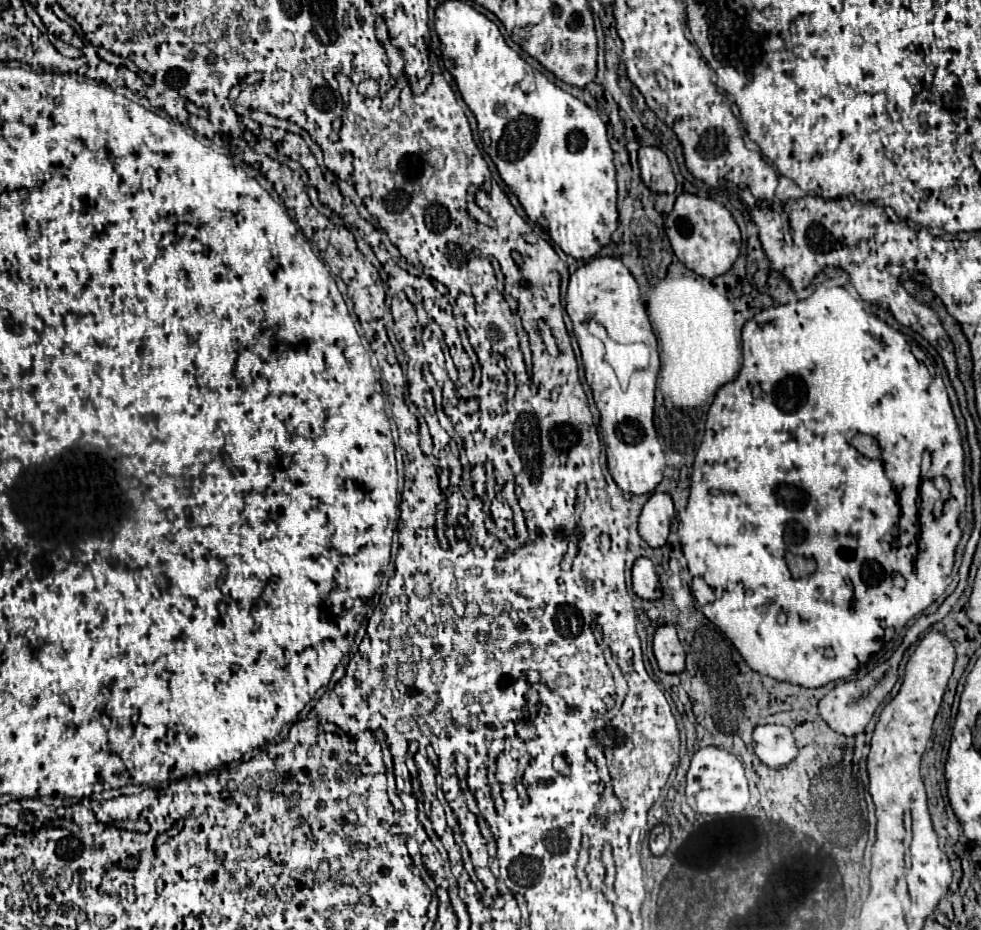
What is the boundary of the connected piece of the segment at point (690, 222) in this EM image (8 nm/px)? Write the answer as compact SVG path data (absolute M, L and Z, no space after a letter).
M690 193L678 195L674 209L666 217L664 225L676 257L696 275L702 275L708 279L724 275L738 259L740 243L742 243L738 223L734 221L732 213L714 199L698 197Z

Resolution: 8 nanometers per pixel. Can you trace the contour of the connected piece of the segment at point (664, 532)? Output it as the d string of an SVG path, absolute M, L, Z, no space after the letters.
M652 493L652 497L642 507L638 519L638 531L650 547L662 547L670 531L670 519L674 515L674 505L668 493Z

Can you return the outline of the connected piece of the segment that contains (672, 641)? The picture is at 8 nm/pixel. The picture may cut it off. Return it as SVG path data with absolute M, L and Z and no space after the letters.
M662 625L654 633L654 657L660 671L682 673L684 671L684 649L678 641L674 625Z

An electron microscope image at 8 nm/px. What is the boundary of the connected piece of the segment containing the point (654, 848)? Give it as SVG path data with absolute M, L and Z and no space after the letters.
M658 823L652 831L650 831L650 851L652 855L662 855L668 849L670 843L670 829L662 823Z

